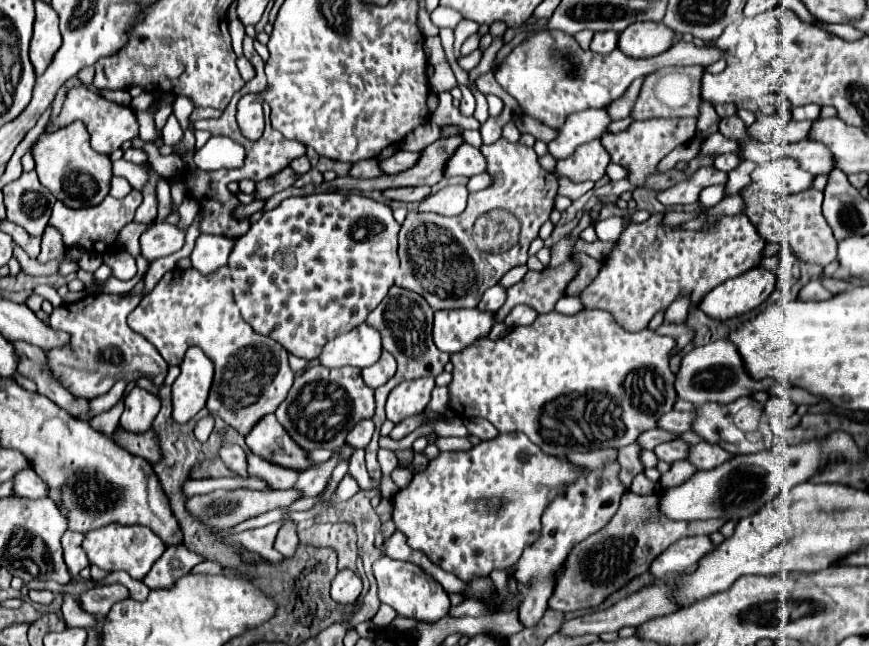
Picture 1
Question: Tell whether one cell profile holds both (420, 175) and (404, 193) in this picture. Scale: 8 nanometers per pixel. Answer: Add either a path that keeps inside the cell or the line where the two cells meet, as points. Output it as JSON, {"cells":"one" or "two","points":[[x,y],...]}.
{"cells":"two","points":[[383,192],[386,189],[411,186],[417,187],[427,185],[433,188]]}

